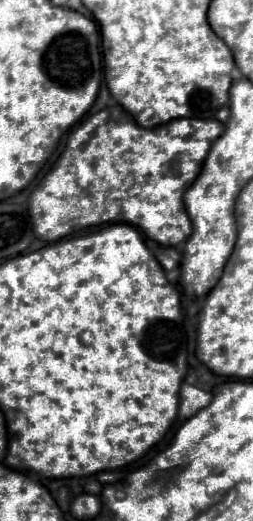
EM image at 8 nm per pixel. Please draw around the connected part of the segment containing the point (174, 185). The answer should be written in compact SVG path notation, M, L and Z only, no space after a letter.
M120 105L90 115L70 133L66 149L60 153L56 165L30 193L28 211L36 237L44 241L58 241L88 227L124 221L138 227L160 245L176 247L192 233L192 223L186 215L182 197L202 171L202 163L214 139L218 139L222 131L224 129L216 119L174 119L162 127L144 129L134 123L134 119Z

